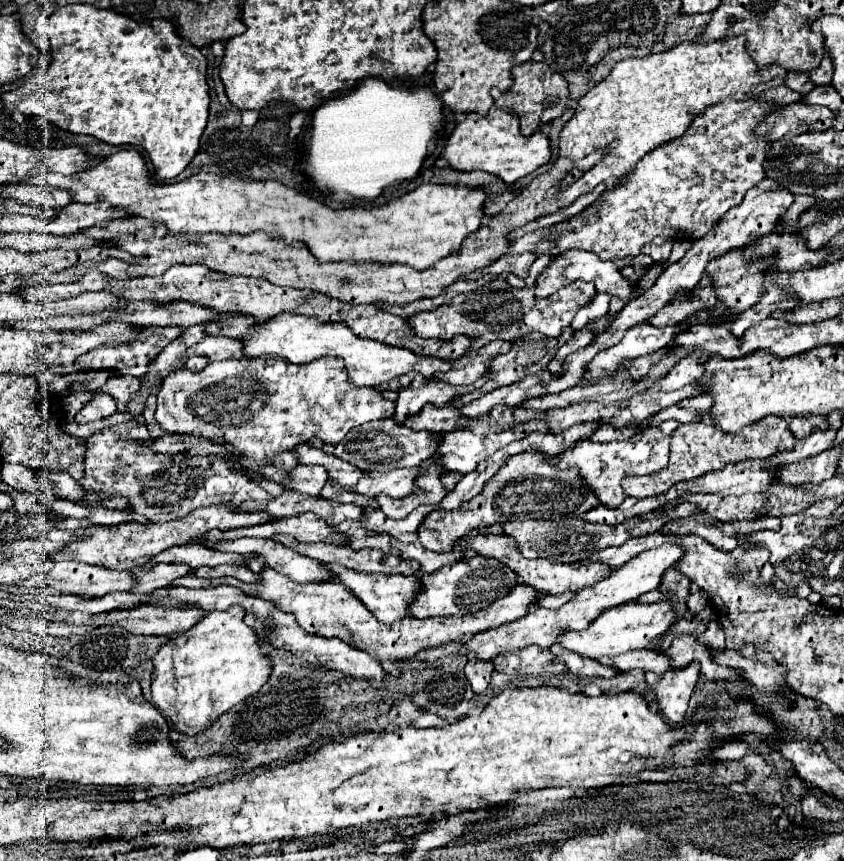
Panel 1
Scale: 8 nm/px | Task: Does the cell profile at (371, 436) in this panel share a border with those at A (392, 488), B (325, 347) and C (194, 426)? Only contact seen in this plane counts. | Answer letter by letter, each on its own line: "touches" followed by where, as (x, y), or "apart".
A: touches (394, 469)
B: apart
C: touches (364, 423)

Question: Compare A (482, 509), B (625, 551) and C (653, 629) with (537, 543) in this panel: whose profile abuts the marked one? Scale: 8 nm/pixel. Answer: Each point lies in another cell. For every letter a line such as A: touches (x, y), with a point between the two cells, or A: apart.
A: touches (543, 518)
B: touches (599, 550)
C: apart

